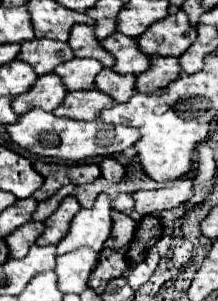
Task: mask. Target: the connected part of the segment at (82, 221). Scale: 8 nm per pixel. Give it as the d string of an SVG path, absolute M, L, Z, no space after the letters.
M104 192L96 198L96 204L90 210L82 208L74 216L66 238L60 240L58 254L66 254L82 246L102 252L104 242L108 240L110 230L112 230L112 204L110 202L112 202L110 196Z

